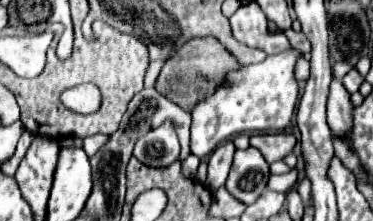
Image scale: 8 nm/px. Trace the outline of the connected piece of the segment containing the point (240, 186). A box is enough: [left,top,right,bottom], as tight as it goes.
[226,147,268,205]

